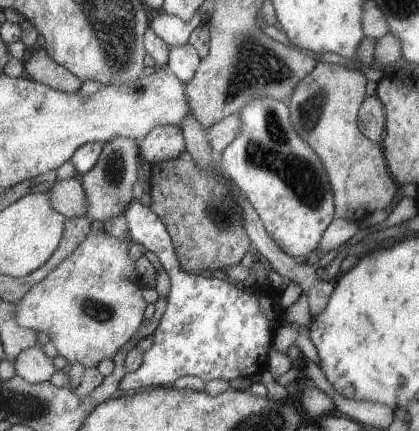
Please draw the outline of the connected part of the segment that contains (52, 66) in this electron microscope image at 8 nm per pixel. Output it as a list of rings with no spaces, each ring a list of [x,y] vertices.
[[[45,47],[43,50],[35,52],[25,62],[25,70],[36,81],[52,86],[55,90],[65,91],[66,93],[79,94],[85,83],[72,70],[58,63]]]

